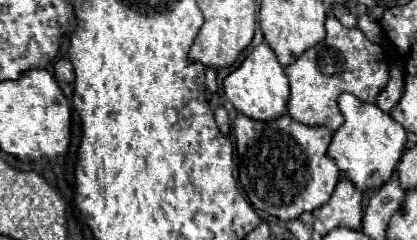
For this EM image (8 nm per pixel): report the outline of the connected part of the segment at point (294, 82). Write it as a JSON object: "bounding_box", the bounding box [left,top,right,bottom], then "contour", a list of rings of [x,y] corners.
{"bounding_box":[285,17,389,131],"contour":[[[327,17],[327,37],[323,43],[307,49],[293,65],[285,69],[291,83],[289,115],[307,127],[329,127],[337,131],[343,125],[343,115],[337,107],[341,93],[357,95],[357,99],[375,103],[379,93],[389,83],[389,61],[381,45],[369,41],[361,29],[343,27],[335,17]]]}

